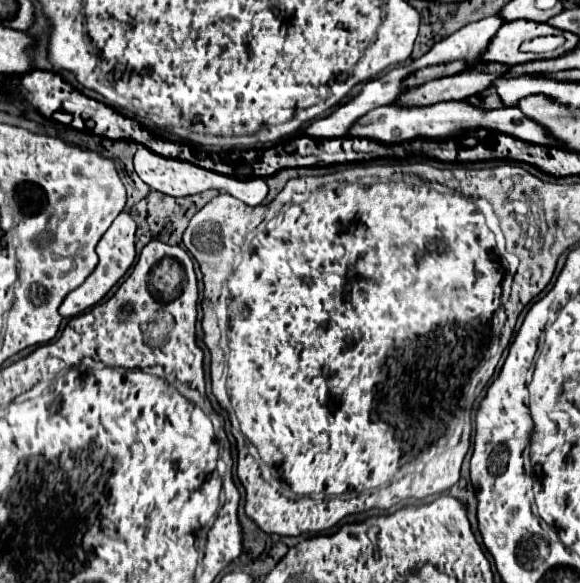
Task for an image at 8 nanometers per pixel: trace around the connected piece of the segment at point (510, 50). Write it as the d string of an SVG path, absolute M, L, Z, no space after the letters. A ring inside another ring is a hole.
M508 21L502 25L502 29L494 35L490 41L488 49L484 51L484 59L492 63L504 63L504 65L520 65L536 59L554 59L560 57L556 49L550 51L540 51L540 53L530 53L522 51L520 47L526 41L538 39L538 37L564 37L562 29L554 29L550 23L536 23L536 21Z

